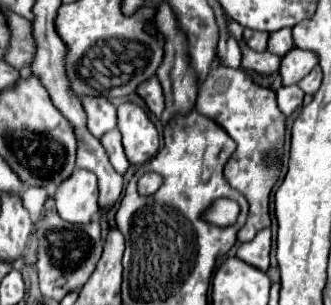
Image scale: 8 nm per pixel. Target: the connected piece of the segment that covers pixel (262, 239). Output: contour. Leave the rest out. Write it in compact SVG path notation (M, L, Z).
M262 229L252 241L242 243L242 261L248 265L266 271L270 267L270 251L272 251L272 233L270 229Z

